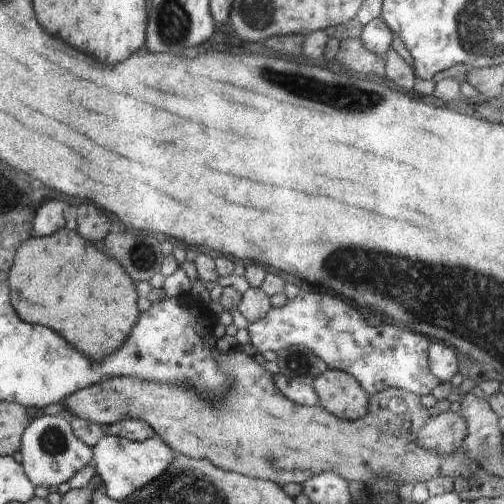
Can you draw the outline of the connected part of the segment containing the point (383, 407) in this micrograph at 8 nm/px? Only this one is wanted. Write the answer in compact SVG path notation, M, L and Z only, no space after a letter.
M238 347L230 350L226 354L217 352L215 359L217 360L219 367L228 376L234 376L234 384L232 384L232 390L230 390L230 396L226 398L226 402L218 402L218 404L204 402L204 400L202 400L195 391L186 389L185 387L180 387L179 385L157 383L134 377L110 377L104 379L102 382L89 386L88 388L80 389L78 392L72 393L70 397L67 397L66 400L61 403L62 406L64 406L65 411L69 412L74 417L95 422L96 424L102 426L110 426L111 424L123 421L124 419L140 419L141 421L146 422L146 424L149 424L155 430L156 436L160 437L170 448L174 449L176 454L186 454L186 456L192 456L192 458L206 458L206 460L210 460L214 466L220 466L220 468L224 468L224 470L237 472L257 479L276 482L276 484L281 486L288 484L288 482L298 482L298 484L303 483L310 477L319 475L321 470L332 471L334 474L341 476L349 483L356 481L358 484L362 484L366 482L366 480L372 480L372 478L382 480L388 478L388 476L390 476L388 464L392 464L392 466L406 466L406 468L402 468L402 470L406 470L406 476L404 476L406 480L420 478L420 466L432 466L432 468L438 468L438 462L440 462L440 456L438 456L438 453L426 450L424 447L421 447L417 441L417 433L422 430L422 427L429 421L429 418L433 413L420 403L420 397L416 396L414 393L408 392L404 389L397 389L396 387L384 388L380 392L374 393L370 396L368 412L362 418L349 421L339 419L337 416L334 416L325 408L318 405L307 407L290 402L290 400L286 400L286 397L282 396L282 394L280 394L280 390L274 386L272 374L266 371L264 366L254 361L253 356L246 355L242 350L239 350Z

